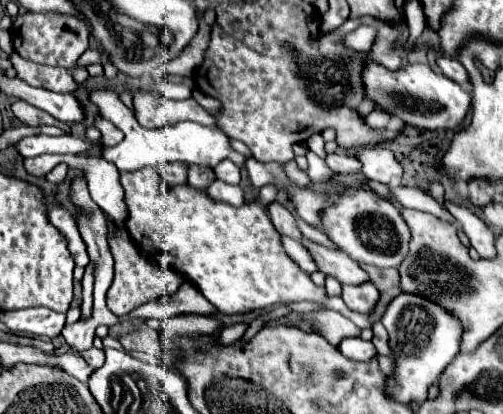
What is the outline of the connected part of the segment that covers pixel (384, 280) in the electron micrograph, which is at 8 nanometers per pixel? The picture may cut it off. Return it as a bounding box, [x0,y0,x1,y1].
[364,266,402,322]

